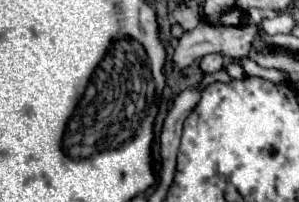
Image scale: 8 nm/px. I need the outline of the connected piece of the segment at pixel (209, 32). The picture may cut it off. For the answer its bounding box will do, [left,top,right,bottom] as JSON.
[174,23,262,69]

